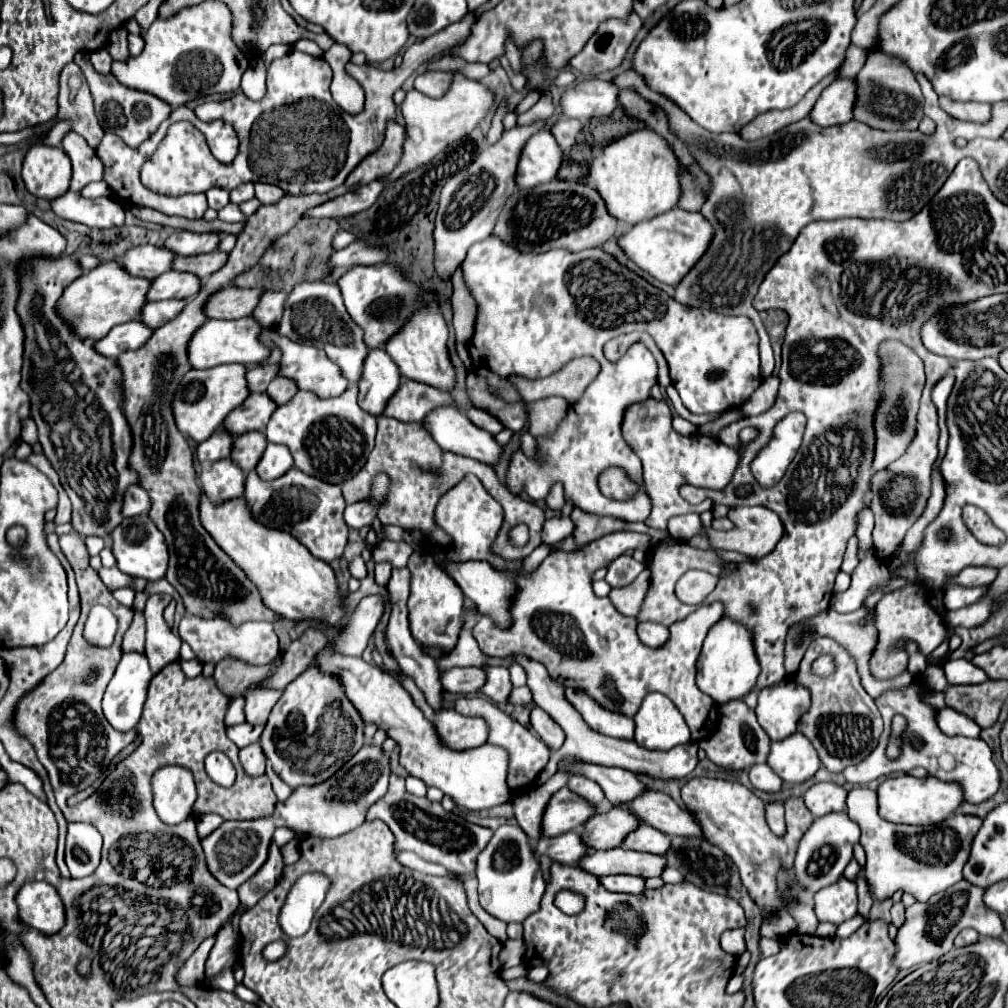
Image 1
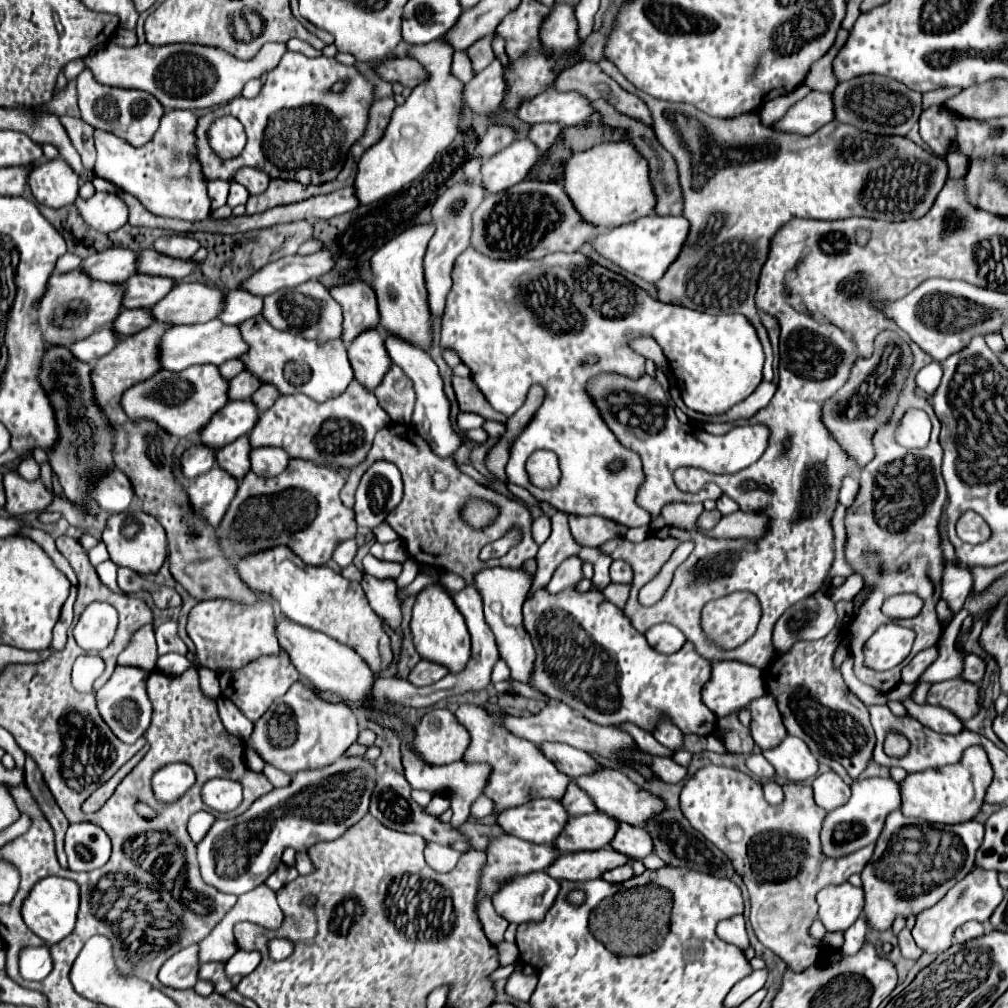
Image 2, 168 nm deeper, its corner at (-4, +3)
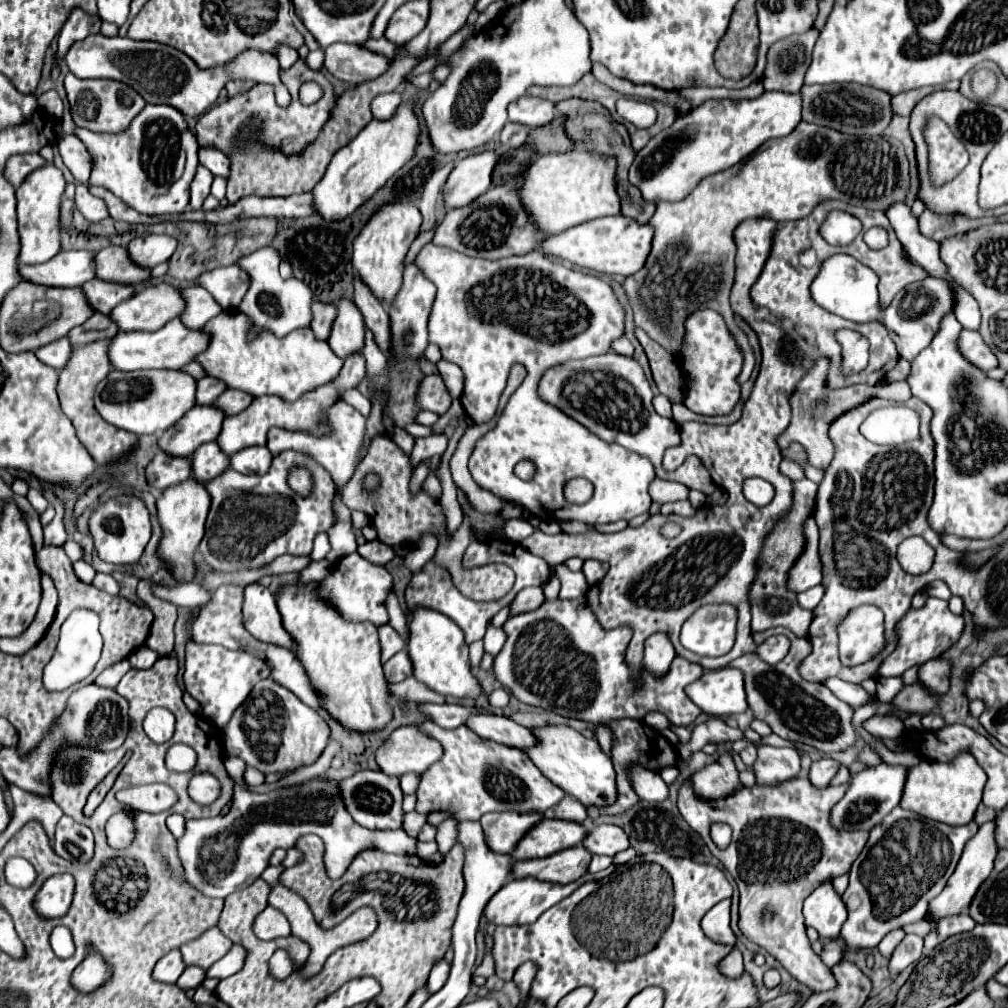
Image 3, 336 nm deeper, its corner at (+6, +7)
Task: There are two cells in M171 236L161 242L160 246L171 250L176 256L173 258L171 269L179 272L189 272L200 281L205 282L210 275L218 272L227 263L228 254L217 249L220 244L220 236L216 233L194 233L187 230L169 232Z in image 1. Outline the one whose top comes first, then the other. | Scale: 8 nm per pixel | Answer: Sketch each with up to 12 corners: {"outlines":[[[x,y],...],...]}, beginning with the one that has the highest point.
{"outlines":[[[169,232],[160,246],[177,256],[217,250],[216,233]],[[214,250],[198,256],[175,256],[171,269],[205,282],[227,263]]]}

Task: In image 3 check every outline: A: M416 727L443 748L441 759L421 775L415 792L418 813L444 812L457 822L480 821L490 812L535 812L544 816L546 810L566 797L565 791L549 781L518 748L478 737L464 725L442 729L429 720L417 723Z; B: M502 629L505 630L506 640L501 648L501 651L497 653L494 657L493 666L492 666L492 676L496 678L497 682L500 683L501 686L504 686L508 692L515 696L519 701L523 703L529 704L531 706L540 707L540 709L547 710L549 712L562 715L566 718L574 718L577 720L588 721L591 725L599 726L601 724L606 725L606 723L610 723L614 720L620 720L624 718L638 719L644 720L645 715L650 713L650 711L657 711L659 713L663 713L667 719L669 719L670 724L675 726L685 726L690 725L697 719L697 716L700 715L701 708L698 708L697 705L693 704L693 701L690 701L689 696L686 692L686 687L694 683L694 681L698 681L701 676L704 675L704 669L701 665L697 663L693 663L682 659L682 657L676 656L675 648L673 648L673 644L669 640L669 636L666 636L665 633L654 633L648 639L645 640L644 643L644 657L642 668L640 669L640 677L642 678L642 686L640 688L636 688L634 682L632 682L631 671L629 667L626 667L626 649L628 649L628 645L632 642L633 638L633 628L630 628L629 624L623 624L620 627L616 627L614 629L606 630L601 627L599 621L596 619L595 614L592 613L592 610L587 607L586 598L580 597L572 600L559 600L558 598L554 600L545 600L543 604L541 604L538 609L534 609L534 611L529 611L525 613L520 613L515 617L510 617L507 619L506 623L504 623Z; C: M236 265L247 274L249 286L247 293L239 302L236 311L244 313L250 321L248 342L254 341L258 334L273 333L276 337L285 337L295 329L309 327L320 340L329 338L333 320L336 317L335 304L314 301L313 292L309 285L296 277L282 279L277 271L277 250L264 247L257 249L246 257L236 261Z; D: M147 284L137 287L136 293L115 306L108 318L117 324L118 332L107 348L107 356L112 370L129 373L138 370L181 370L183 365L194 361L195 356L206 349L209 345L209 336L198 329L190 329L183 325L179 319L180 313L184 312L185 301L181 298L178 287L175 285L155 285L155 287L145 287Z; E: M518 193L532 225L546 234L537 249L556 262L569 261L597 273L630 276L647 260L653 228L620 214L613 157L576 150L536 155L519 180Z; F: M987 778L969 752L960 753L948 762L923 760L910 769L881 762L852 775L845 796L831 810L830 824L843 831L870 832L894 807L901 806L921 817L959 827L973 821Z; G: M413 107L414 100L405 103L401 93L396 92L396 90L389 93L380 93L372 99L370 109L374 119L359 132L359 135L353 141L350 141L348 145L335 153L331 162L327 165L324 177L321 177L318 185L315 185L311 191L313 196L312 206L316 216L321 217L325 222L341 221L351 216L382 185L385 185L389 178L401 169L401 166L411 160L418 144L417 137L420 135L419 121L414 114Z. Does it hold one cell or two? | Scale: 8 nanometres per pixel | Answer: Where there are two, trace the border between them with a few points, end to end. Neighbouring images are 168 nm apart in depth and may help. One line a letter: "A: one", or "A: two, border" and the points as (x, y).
A: one
B: two, border (676, 656), (671, 662), (668, 671), (662, 676), (654, 677), (642, 668)
C: two, border (314, 301), (311, 304), (311, 320), (308, 326)
D: two, border (178, 318), (173, 317), (159, 328), (151, 331), (118, 331)
E: two, border (619, 214), (615, 213), (583, 221), (571, 228), (546, 236)
F: two, border (908, 769), (899, 802), (900, 805)
G: two, border (404, 103), (396, 109), (391, 118), (386, 120), (374, 119)

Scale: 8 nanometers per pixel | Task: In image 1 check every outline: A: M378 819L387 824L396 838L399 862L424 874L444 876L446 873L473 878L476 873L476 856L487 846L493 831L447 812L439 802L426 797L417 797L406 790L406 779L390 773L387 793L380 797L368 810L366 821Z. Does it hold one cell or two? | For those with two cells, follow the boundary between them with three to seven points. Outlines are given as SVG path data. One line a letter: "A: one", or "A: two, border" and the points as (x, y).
A: two, border (398, 853), (404, 850), (416, 852), (425, 859), (439, 863), (447, 872)

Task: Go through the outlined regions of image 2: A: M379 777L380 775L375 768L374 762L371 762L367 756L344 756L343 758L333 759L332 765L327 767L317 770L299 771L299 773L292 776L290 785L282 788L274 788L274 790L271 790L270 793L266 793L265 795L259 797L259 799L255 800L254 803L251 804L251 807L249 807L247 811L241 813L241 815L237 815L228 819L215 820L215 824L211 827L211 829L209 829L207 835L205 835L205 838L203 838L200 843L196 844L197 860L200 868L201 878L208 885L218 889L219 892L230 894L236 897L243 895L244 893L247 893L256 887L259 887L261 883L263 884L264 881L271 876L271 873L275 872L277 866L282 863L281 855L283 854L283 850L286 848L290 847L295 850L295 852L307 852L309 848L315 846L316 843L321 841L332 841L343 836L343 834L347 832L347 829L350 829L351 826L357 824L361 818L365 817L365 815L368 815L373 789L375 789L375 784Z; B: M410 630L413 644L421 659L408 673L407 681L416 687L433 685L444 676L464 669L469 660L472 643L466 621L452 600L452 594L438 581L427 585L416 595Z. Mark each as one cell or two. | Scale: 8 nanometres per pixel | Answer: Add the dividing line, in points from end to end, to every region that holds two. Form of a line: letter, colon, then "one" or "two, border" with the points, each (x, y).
A: one
B: two, border (421, 658), (426, 658), (443, 665), (450, 673)

